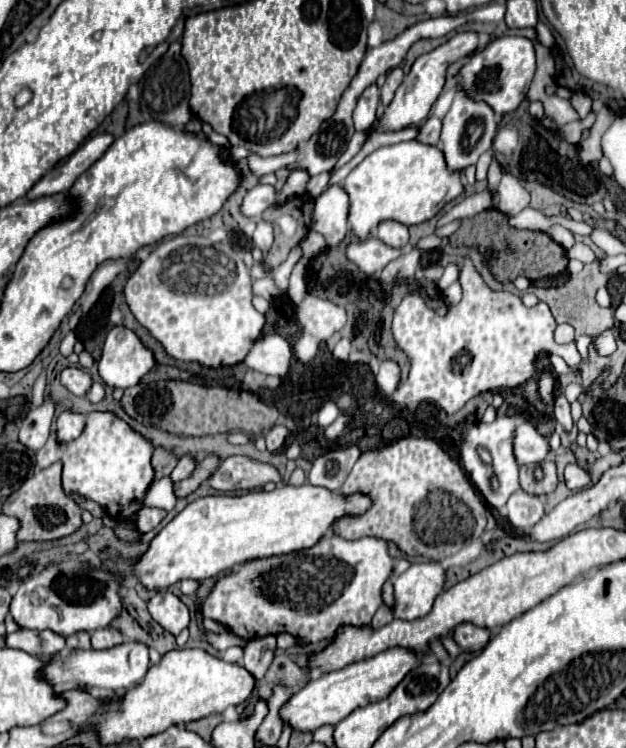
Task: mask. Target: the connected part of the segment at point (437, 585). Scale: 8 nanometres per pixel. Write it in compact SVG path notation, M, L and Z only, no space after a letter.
M433 561L413 563L403 575L393 583L397 607L395 617L413 621L425 617L435 603L435 597L443 593L447 581L447 571Z

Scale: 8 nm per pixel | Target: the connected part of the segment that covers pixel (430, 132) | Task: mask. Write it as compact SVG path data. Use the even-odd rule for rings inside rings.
M429 117L425 125L421 125L421 133L417 141L427 143L427 145L437 145L439 143L439 133L441 133L441 119Z

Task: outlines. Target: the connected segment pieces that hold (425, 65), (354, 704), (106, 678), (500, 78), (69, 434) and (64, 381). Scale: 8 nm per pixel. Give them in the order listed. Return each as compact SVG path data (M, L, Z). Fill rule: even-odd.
M463 31L463 33L457 33L453 39L449 39L445 45L437 47L435 51L421 55L413 63L409 75L405 75L403 83L399 85L399 89L395 93L393 103L385 109L381 125L375 131L399 131L399 129L405 129L405 127L411 127L411 125L421 125L423 119L427 119L427 115L431 111L431 105L437 101L437 97L439 97L441 89L443 89L447 65L453 63L453 61L459 61L465 55L469 55L471 51L475 51L477 43L479 43L479 33Z
M393 647L383 653L377 653L375 657L325 673L319 679L309 681L299 693L295 693L281 707L283 723L289 723L293 725L293 729L299 731L313 731L319 729L321 725L337 725L353 709L387 699L393 693L395 685L399 685L399 681L403 681L403 677L407 677L407 673L415 669L415 665L419 665L421 659L423 659L421 653L415 653L405 647Z
M121 643L117 647L103 649L103 651L89 649L89 651L75 651L75 655L67 655L67 657L53 655L49 667L45 667L43 673L49 679L49 683L53 683L57 693L81 685L91 689L97 687L105 691L127 691L147 675L147 669L149 669L149 647L145 643Z
M499 37L485 51L473 55L461 69L461 85L471 97L489 103L497 115L505 115L515 111L525 99L535 69L535 45L527 37Z
M63 411L57 417L57 439L67 443L77 439L83 433L83 425L85 425L85 415L83 413L75 413L75 411Z
M65 367L59 373L59 381L73 395L79 395L79 397L83 397L87 393L87 389L91 387L91 375L85 369L81 369L81 367Z

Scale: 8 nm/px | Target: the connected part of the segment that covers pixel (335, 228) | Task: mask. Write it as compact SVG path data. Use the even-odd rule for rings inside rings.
M341 185L327 187L315 201L313 229L319 231L329 247L339 245L347 235L349 197Z

